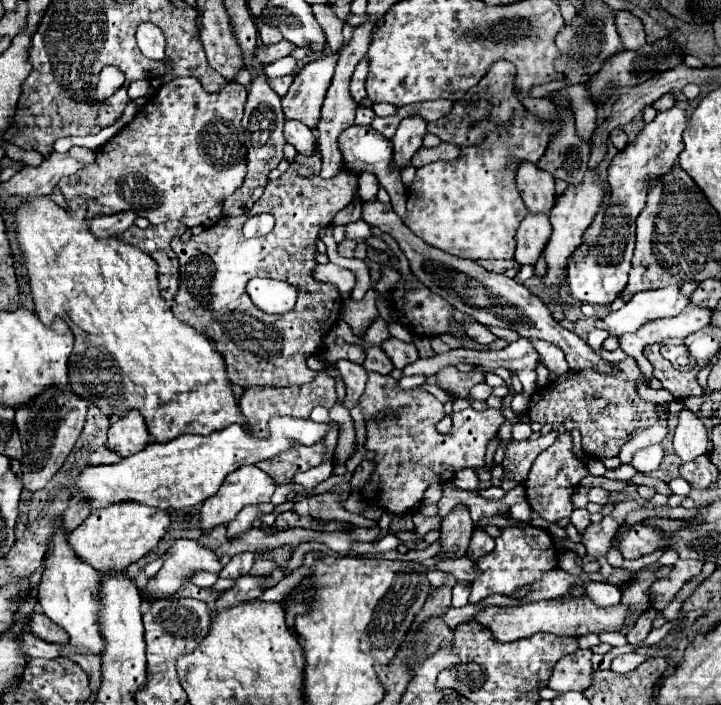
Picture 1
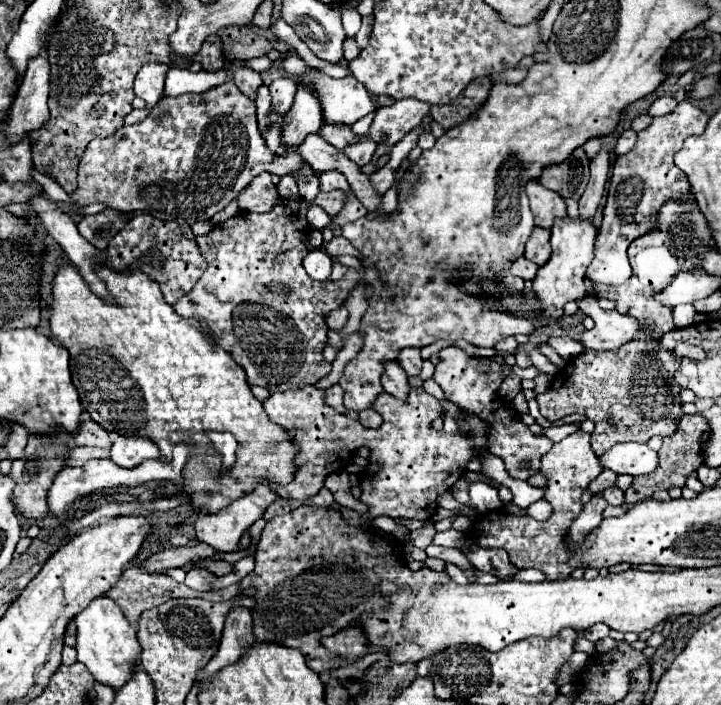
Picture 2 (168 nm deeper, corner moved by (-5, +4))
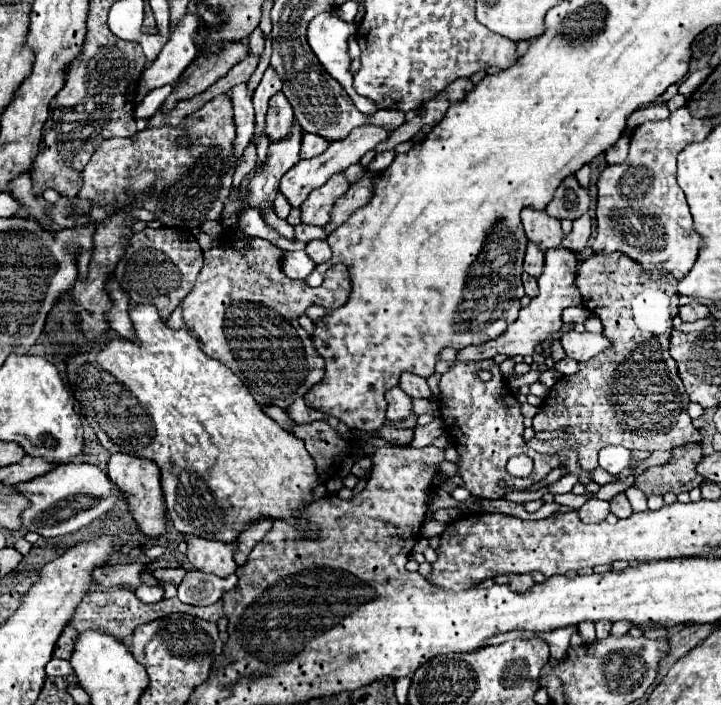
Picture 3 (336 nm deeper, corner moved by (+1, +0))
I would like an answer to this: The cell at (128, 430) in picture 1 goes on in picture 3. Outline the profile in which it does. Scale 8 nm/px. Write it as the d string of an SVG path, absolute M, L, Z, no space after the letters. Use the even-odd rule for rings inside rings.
M116 453L110 457L108 477L112 479L112 483L116 483L116 487L120 487L120 491L124 491L126 501L128 501L128 511L132 513L140 531L150 539L162 537L166 533L166 509L164 509L164 501L162 501L158 465L148 459Z

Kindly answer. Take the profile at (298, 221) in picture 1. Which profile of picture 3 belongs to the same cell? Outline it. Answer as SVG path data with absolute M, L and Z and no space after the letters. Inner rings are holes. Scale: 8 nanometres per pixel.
M254 239L248 253L238 253L230 241L204 251L204 267L196 279L190 295L180 303L180 307L170 315L166 325L170 329L180 329L180 319L188 331L196 335L202 351L224 363L236 377L248 387L258 405L278 405L286 409L296 399L304 397L310 387L322 381L324 377L324 359L312 345L310 335L298 325L298 317L310 307L320 305L324 309L336 309L346 303L350 293L350 275L341 263L331 267L325 274L320 287L308 287L304 281L288 279L280 269L282 249L266 243L264 239Z

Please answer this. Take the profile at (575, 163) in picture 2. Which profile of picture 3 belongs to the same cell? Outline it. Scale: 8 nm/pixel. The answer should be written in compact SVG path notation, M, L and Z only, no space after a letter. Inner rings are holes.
M570 175L554 193L554 199L546 207L546 213L554 219L578 219L588 211L588 191L582 189L574 175Z

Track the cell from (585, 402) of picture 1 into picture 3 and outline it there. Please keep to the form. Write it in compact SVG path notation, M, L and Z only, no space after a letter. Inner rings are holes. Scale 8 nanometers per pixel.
M622 253L612 255L590 255L580 265L580 277L576 285L584 297L584 305L602 319L604 337L610 339L612 347L598 353L586 363L580 363L580 371L570 377L562 377L548 393L546 405L534 417L534 431L564 431L568 433L566 449L578 451L578 463L586 471L596 469L598 451L606 445L622 445L626 449L674 449L686 443L702 441L700 429L692 425L688 415L688 393L678 377L676 361L668 353L672 319L678 315L678 291L674 279L650 279L650 275Z

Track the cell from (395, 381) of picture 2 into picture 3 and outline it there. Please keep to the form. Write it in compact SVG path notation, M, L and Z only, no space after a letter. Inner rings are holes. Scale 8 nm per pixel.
M394 387L386 393L386 401L388 401L388 411L386 411L386 419L390 423L400 423L406 417L412 415L412 401L410 397L400 389Z

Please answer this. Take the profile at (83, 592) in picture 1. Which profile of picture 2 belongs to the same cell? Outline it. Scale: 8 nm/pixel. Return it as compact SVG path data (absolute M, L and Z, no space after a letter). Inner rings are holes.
M104 595L92 599L90 605L74 617L74 621L78 627L78 643L76 643L78 661L86 665L86 669L94 675L96 681L110 685L112 689L120 689L132 677L134 663L138 663L142 649L136 639L136 631L122 615L118 603L114 603Z

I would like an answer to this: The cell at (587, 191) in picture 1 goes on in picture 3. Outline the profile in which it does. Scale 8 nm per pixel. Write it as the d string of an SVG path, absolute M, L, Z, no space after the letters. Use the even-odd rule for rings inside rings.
M552 249L546 253L546 263L544 263L544 273L538 277L538 287L540 287L540 295L534 297L530 301L530 305L526 309L520 311L518 319L512 323L512 327L508 327L508 331L504 331L504 335L500 335L500 339L476 345L476 347L466 347L462 351L456 353L454 361L438 361L436 363L436 371L442 375L444 371L448 371L448 367L452 367L452 363L456 361L482 361L482 359L492 359L498 353L504 353L508 357L516 357L516 355L530 355L534 353L534 347L546 339L550 339L554 333L558 333L562 329L562 309L570 307L570 305L580 305L582 303L582 295L576 287L576 271L578 271L578 255L566 249Z

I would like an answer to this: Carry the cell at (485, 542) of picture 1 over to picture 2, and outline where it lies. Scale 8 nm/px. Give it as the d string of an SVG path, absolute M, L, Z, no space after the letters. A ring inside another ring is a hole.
M472 545L472 549L466 553L466 557L470 559L470 563L476 569L488 571L488 573L496 575L498 579L506 579L508 575L512 575L516 571L516 567L508 561L508 553L502 549L484 549L480 545Z

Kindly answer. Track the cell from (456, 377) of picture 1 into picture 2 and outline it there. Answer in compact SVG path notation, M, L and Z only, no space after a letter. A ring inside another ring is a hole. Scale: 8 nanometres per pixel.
M446 347L446 349L440 351L440 361L436 365L436 371L434 371L432 379L442 387L446 399L450 399L458 407L478 415L480 419L484 419L492 425L490 435L488 435L490 453L498 455L504 461L506 471L508 471L510 477L526 481L528 477L538 473L542 455L554 443L546 435L530 433L530 429L520 421L520 415L514 409L508 409L508 405L496 397L496 391L502 383L500 365L498 363L488 363L488 371L484 371L484 373L480 373L478 367L480 367L480 359L470 357L468 353L464 353L458 347Z

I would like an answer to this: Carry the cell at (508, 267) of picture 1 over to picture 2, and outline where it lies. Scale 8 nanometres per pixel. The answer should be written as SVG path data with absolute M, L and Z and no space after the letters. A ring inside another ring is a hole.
M520 257L518 261L514 261L514 263L510 265L510 273L512 273L512 275L518 275L518 277L522 277L522 279L534 279L536 271L538 271L538 265L532 263L532 261L528 261L526 257Z

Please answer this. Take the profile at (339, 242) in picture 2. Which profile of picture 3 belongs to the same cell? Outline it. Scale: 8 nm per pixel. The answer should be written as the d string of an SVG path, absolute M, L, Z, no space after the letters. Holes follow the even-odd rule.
M320 239L306 243L306 253L308 253L308 257L310 257L314 263L324 263L324 261L328 261L330 255L332 255L328 243L326 243L326 241L320 241Z

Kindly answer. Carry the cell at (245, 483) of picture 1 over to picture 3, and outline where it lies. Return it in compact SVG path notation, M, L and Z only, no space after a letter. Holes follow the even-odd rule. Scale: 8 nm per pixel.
M186 535L186 543L188 543L186 557L194 565L194 569L218 577L228 577L236 571L238 565L234 563L232 557L236 543L224 545L220 541L206 541L196 535Z

